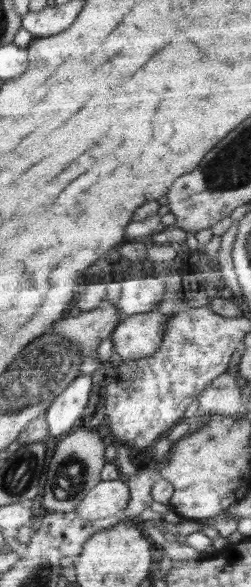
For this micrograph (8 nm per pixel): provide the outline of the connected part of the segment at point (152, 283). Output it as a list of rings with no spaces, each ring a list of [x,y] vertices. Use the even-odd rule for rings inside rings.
[[[135,263],[127,277],[123,279],[123,293],[115,307],[120,311],[120,321],[123,318],[147,313],[157,309],[162,304],[164,293],[163,281],[157,277],[151,277],[147,273],[149,265]]]

